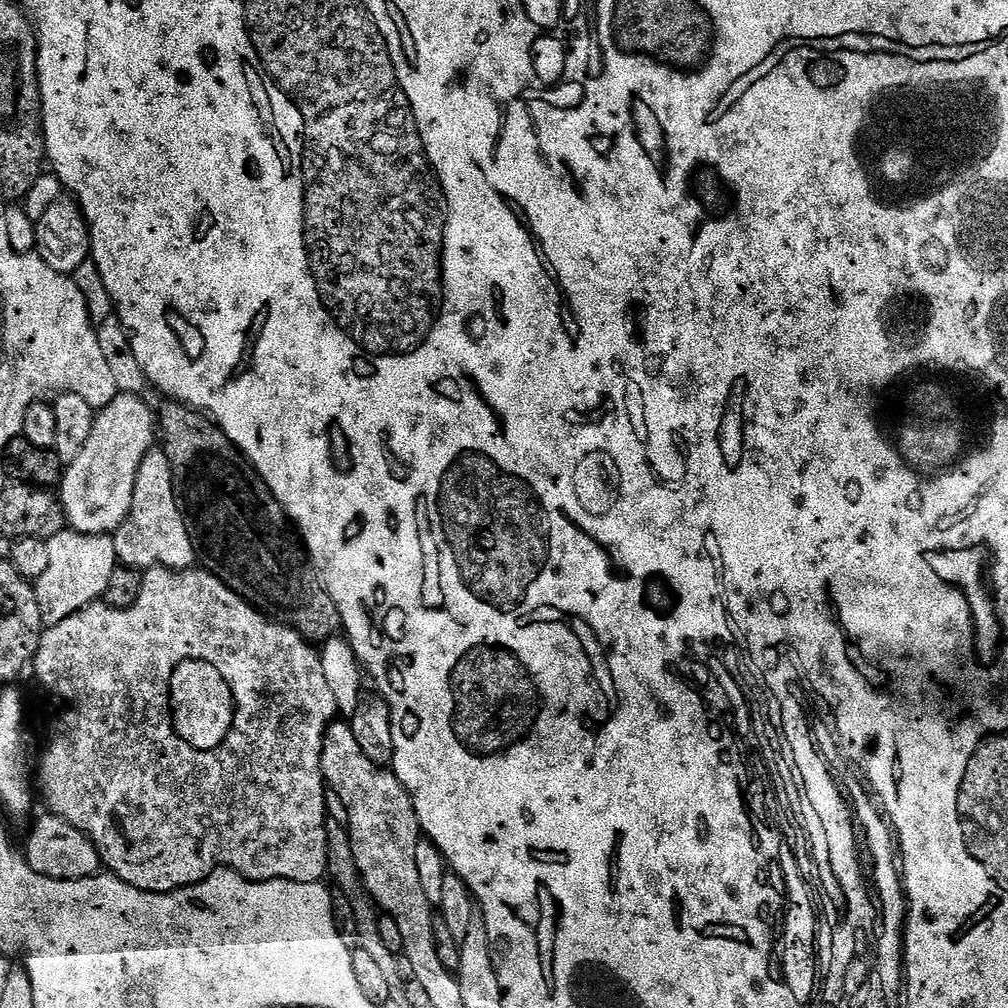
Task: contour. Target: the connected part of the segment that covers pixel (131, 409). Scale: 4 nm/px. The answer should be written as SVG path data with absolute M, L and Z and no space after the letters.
M118 394L105 408L99 409L82 454L63 469L58 499L71 531L95 536L115 534L130 514L138 466L158 440L153 409L151 412L140 399L136 394Z

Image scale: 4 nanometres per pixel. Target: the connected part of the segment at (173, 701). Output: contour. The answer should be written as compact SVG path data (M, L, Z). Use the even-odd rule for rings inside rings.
M187 660L175 668L171 676L169 711L172 713L172 726L179 737L190 748L209 752L220 746L233 726L235 704L229 684L218 670L208 662Z

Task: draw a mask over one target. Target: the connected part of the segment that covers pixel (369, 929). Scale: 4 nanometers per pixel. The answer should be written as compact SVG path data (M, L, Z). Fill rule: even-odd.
M336 818L329 819L328 822L328 871L327 879L333 880L335 891L346 894L346 898L350 898L350 906L354 909L354 922L356 923L356 933L358 934L358 946L362 950L366 950L366 954L374 957L376 965L379 966L384 973L384 980L390 989L390 1001L393 1005L403 1005L406 1001L406 976L400 973L401 961L394 953L390 953L382 942L381 935L378 934L378 924L381 918L381 913L376 907L375 900L372 899L364 888L364 879L358 870L358 862L354 862L354 850L352 843L348 837L347 827L343 823L340 824ZM400 963L400 964L399 964Z

